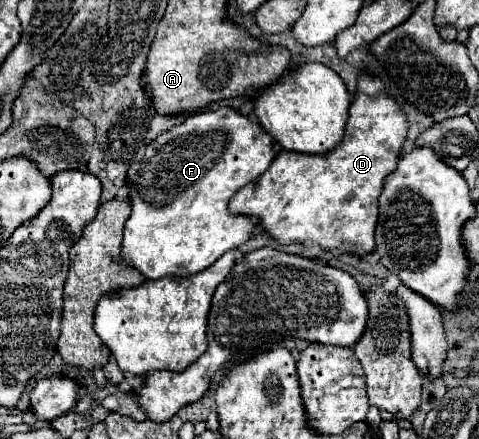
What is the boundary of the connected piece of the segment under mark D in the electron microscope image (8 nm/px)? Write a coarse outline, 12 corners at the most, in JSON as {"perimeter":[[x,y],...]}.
{"perimeter":[[362,74],[342,146],[232,196],[280,244],[374,252],[406,116]]}

